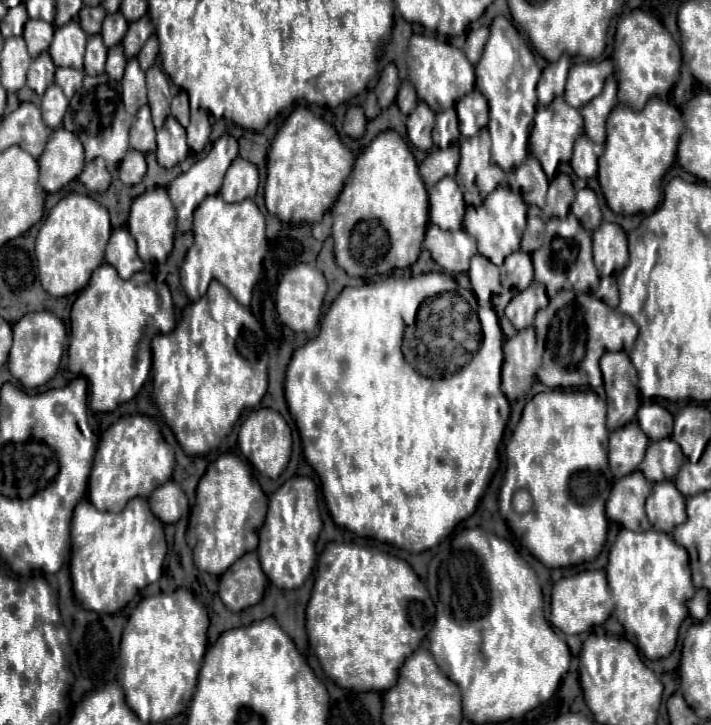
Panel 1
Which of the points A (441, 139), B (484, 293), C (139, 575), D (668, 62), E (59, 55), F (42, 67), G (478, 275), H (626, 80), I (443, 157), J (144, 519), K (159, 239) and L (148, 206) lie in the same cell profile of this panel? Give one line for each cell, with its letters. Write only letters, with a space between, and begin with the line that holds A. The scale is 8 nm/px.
A
B G
C J
D H
E
F
I
K L

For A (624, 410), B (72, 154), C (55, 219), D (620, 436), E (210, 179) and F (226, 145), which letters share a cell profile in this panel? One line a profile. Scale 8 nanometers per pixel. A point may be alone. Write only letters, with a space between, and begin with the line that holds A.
A
B
C
D
E F

